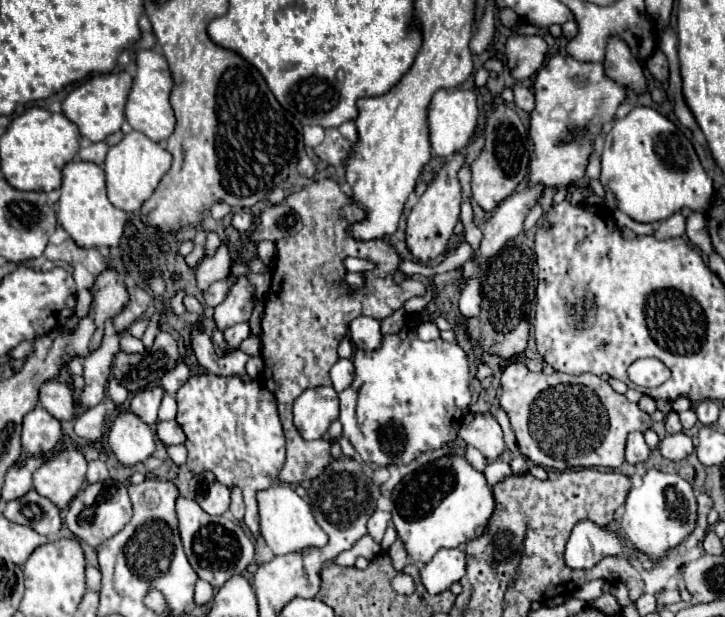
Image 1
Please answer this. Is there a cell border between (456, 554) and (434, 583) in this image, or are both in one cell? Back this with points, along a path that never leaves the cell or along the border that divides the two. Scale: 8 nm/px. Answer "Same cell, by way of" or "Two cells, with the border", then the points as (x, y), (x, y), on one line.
Same cell, by way of (450, 561)

